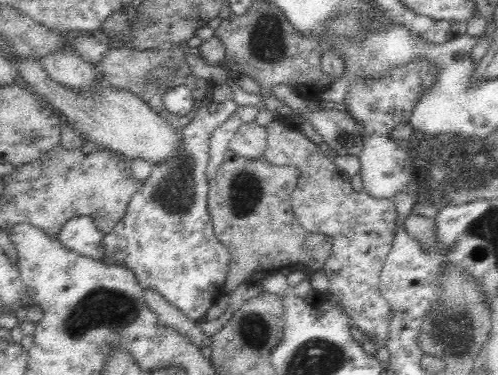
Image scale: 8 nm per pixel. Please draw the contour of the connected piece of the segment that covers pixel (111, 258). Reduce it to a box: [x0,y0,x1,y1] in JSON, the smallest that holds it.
[99,89,237,322]

